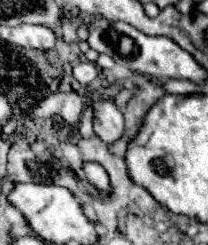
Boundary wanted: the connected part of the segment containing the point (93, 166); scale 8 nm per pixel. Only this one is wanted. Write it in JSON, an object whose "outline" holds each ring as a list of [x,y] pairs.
{"outline":[[[85,163],[83,171],[97,189],[107,189],[107,171],[97,163]]]}

